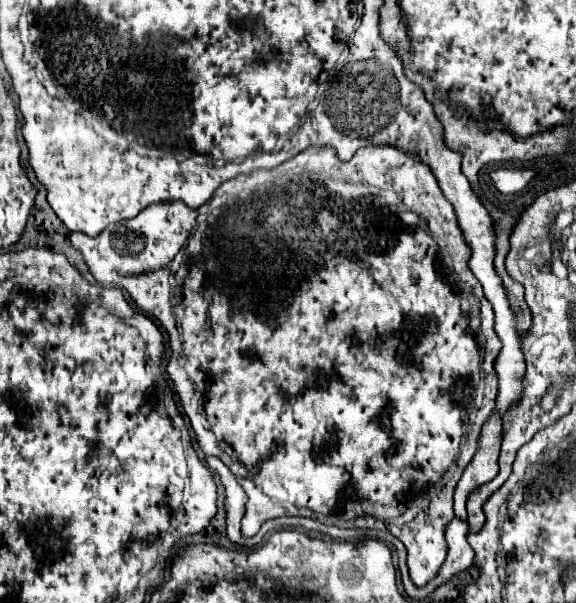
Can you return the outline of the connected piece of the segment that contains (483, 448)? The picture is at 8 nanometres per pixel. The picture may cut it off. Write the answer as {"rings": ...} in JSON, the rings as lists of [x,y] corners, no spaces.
{"rings":[[[496,412],[490,414],[486,424],[482,426],[478,450],[472,462],[466,466],[462,478],[456,484],[454,492],[454,512],[458,518],[466,518],[466,500],[470,492],[486,482],[490,482],[498,474],[498,454],[500,454],[500,434],[502,422]]]}

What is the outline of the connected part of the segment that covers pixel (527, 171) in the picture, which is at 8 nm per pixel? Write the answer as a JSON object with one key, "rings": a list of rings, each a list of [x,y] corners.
{"rings":[[[524,167],[498,168],[494,172],[490,172],[490,178],[496,186],[496,190],[500,190],[502,194],[516,194],[520,192],[534,176],[538,170]]]}

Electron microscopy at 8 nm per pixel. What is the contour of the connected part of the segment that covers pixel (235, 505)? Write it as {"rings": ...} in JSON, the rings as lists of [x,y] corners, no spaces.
{"rings":[[[208,456],[208,466],[220,476],[224,488],[226,488],[226,510],[228,510],[228,538],[234,542],[234,544],[240,544],[240,546],[246,546],[246,548],[252,548],[256,544],[262,542],[264,534],[272,528],[272,526],[262,526],[260,532],[256,536],[252,536],[250,540],[244,540],[242,532],[240,532],[240,520],[244,516],[244,510],[246,510],[246,494],[242,490],[242,486],[236,482],[234,474],[230,472],[230,468],[216,456]]]}

